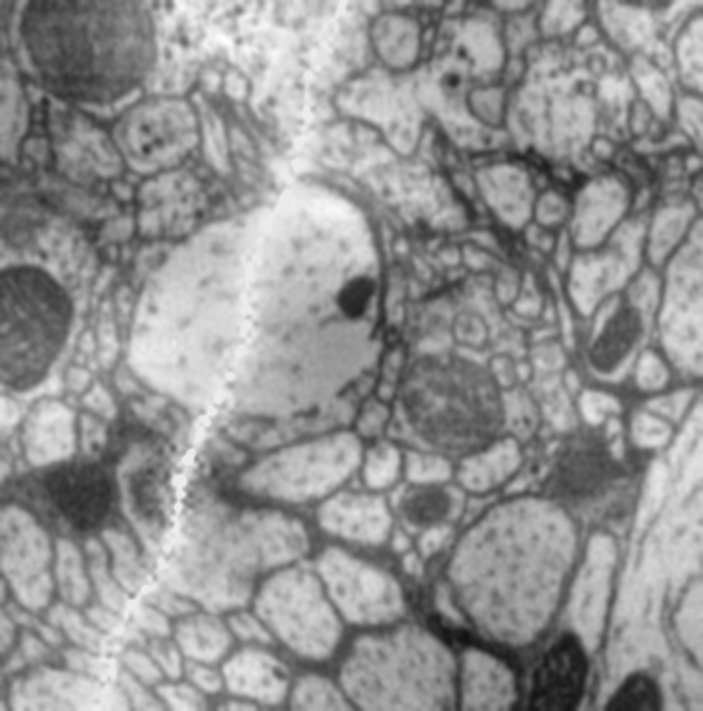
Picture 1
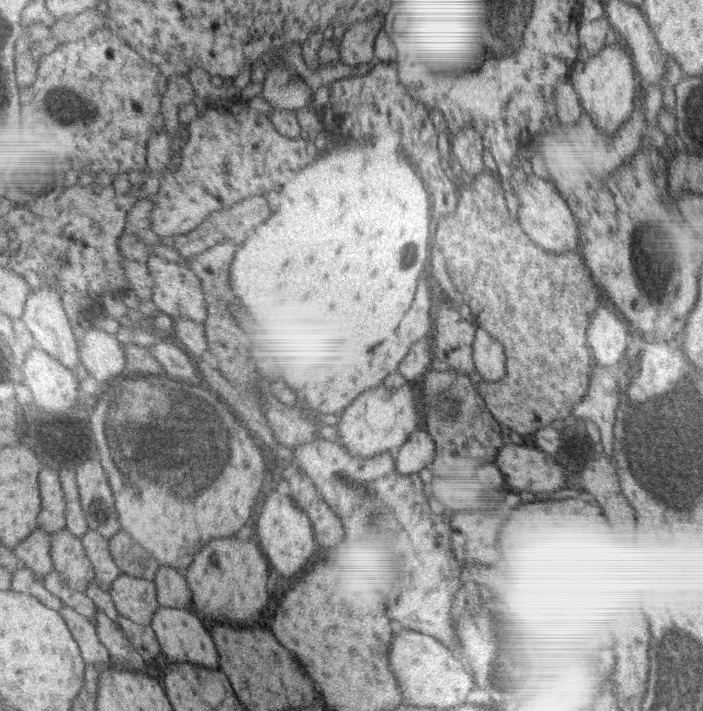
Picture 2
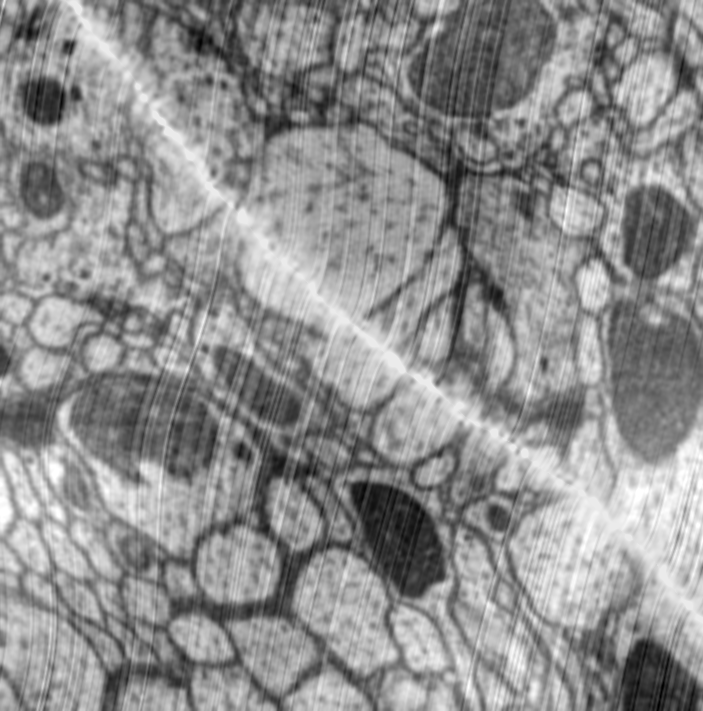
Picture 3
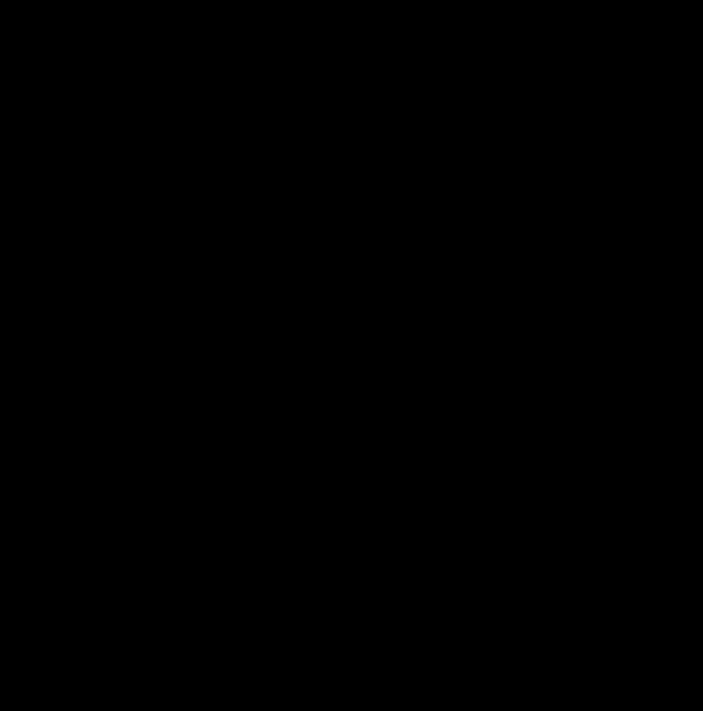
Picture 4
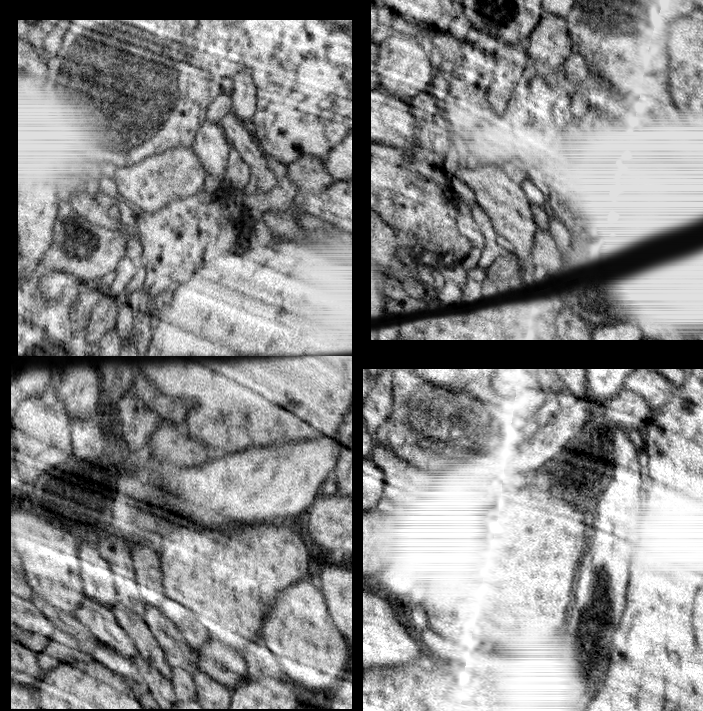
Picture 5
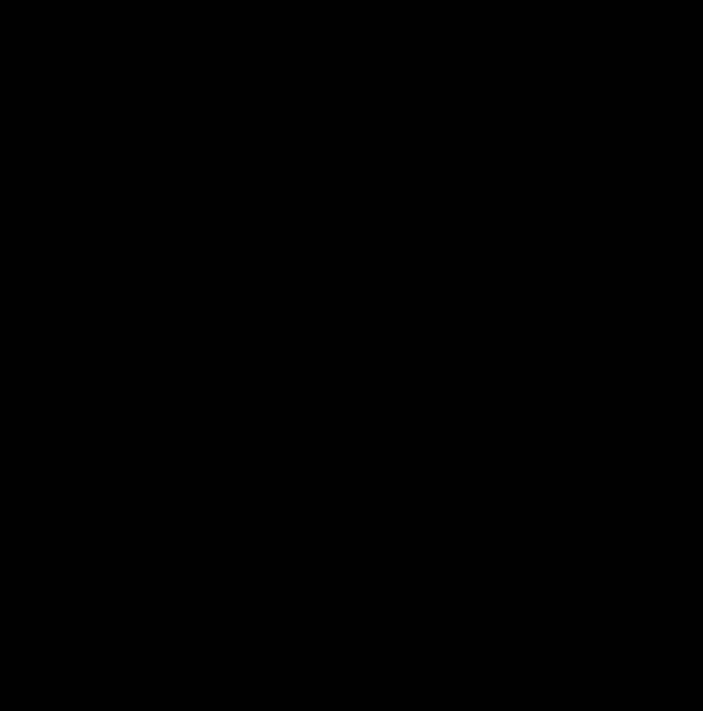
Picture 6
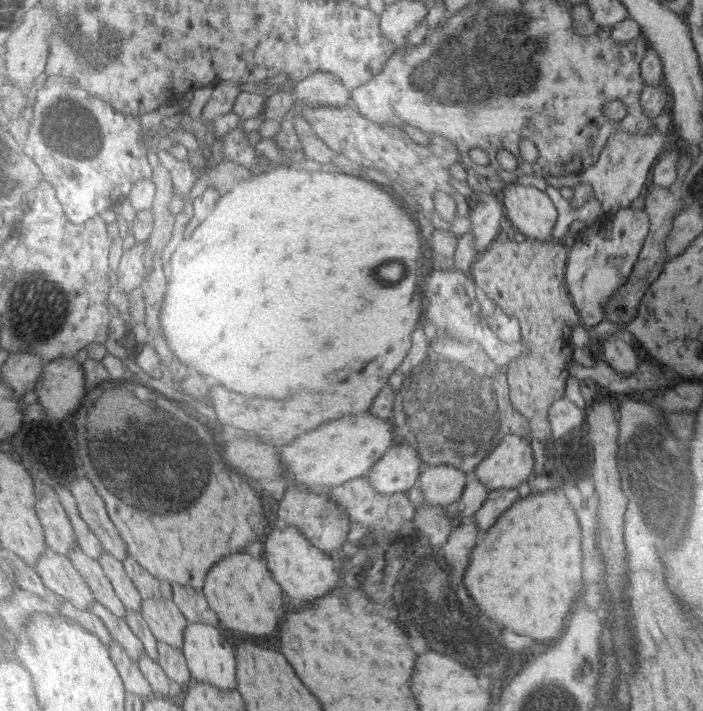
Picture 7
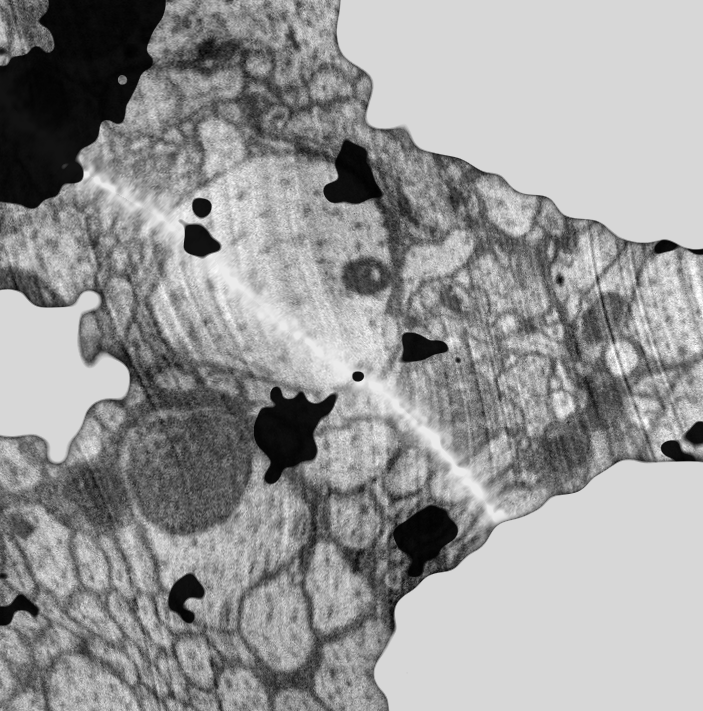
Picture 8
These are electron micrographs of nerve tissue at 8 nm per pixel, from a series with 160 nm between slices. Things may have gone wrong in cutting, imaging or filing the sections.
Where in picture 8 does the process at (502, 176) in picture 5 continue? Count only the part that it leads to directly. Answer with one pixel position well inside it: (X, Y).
(509, 203)

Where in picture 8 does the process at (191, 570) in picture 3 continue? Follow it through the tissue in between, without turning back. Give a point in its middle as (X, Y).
(234, 649)

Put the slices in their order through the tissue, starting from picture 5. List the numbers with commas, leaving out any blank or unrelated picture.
5, 1, 8, 7, 2, 3

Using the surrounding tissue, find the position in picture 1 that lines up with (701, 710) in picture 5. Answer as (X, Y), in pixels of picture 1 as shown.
(675, 707)

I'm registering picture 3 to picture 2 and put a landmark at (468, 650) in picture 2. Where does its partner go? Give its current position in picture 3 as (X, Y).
(462, 635)

